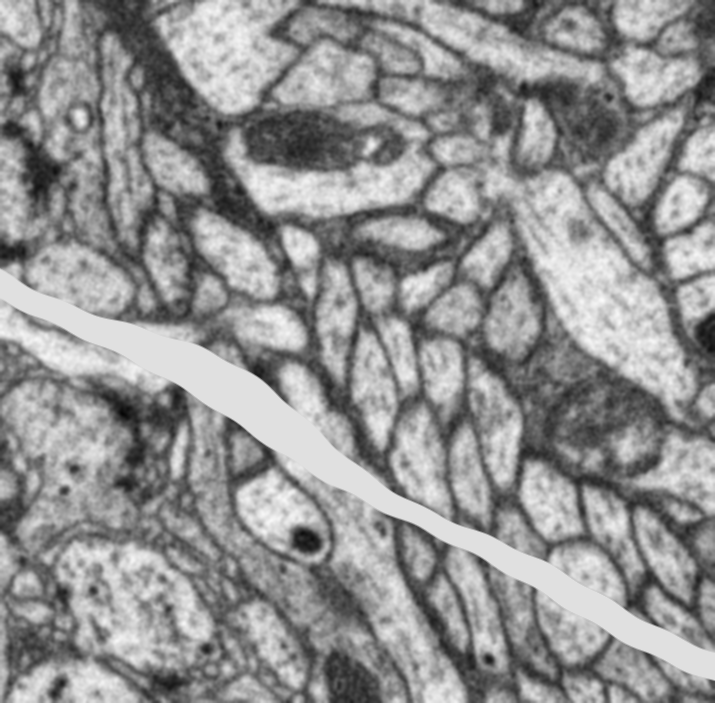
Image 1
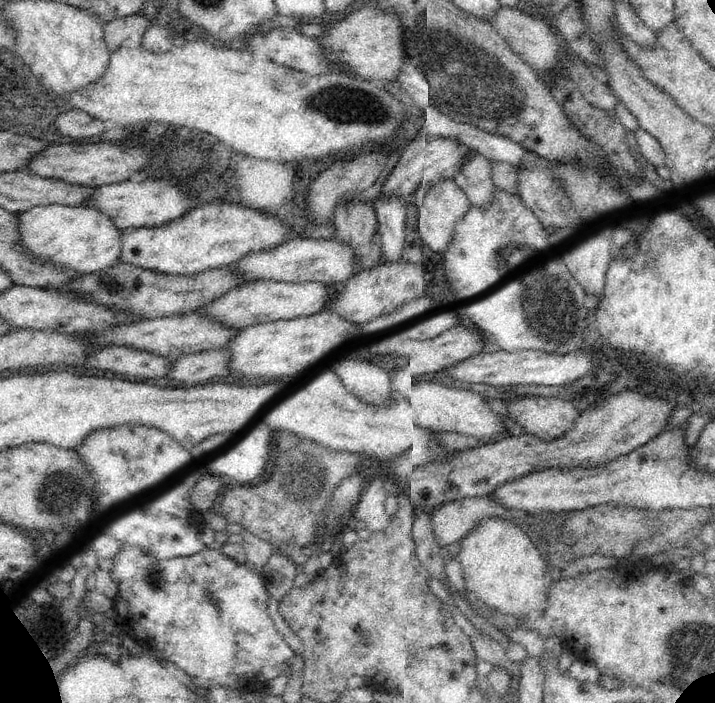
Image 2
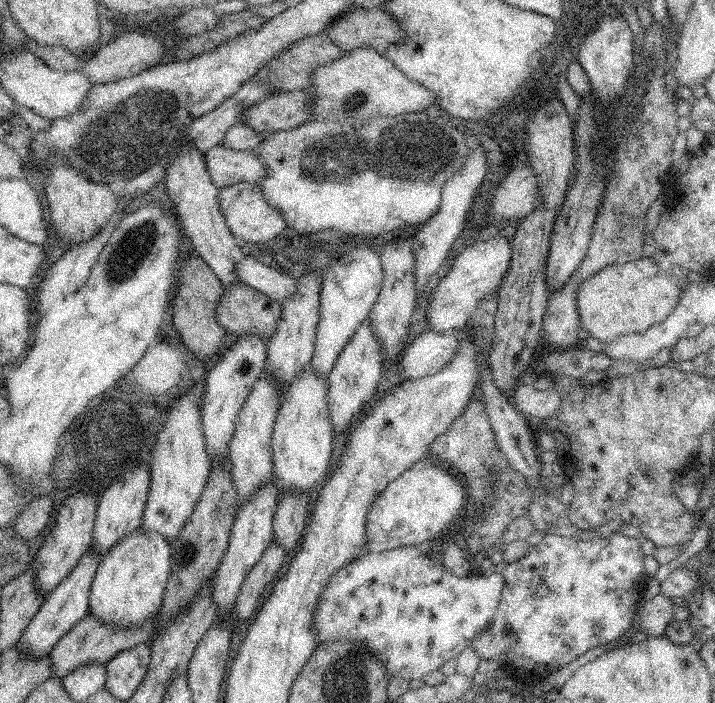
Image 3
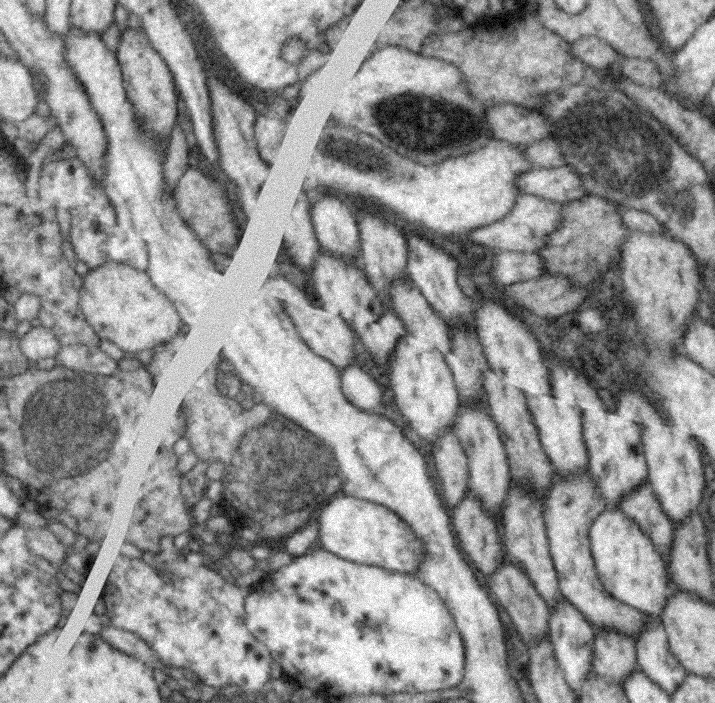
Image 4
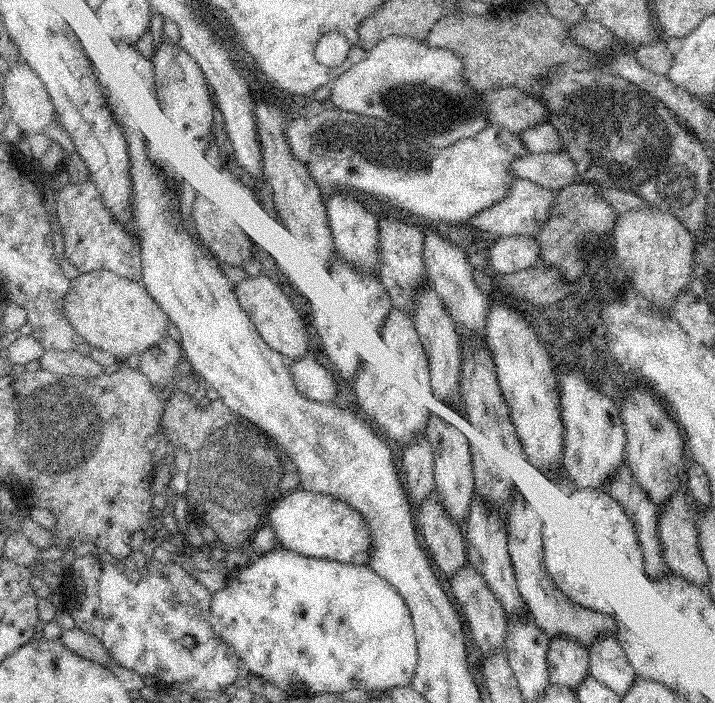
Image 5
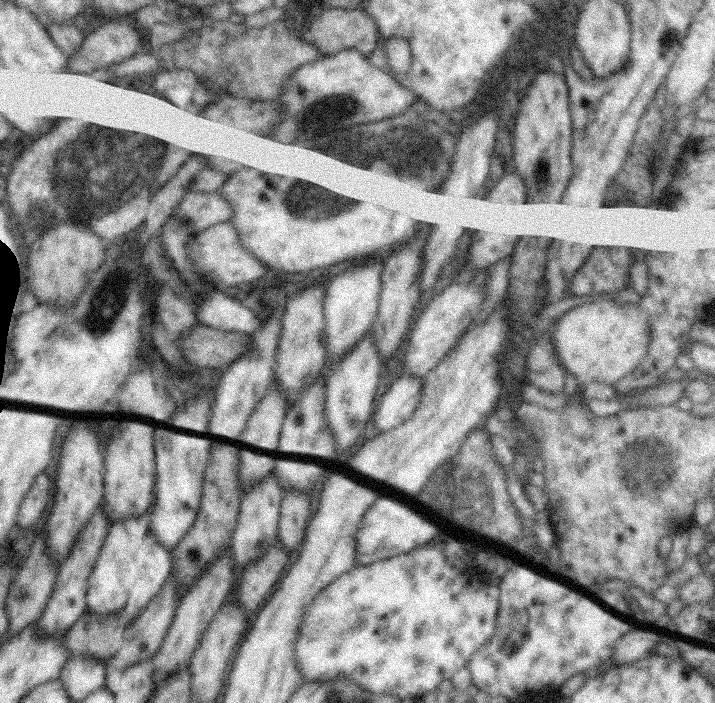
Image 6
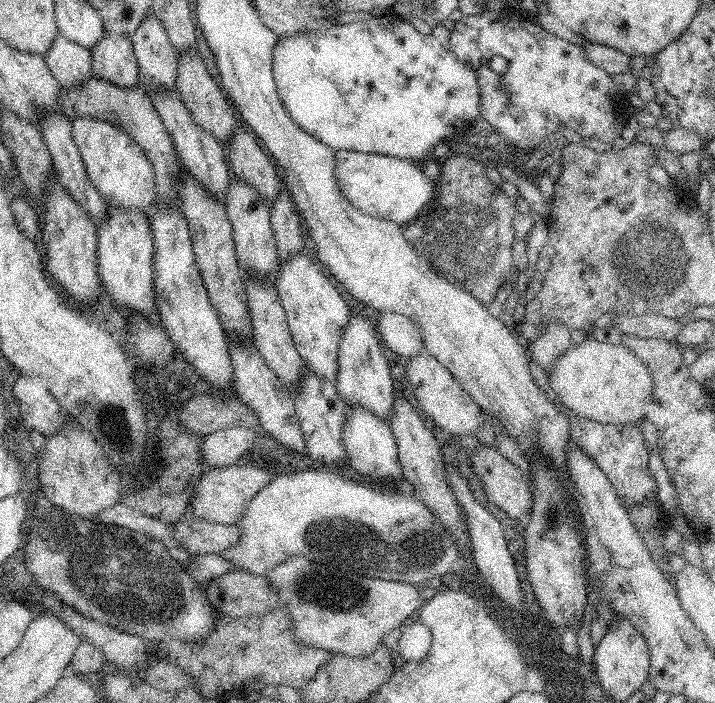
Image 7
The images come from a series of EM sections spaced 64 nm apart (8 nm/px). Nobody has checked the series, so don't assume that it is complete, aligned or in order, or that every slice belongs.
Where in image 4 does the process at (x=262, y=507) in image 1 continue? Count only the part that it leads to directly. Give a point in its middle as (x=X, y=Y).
(x=351, y=529)

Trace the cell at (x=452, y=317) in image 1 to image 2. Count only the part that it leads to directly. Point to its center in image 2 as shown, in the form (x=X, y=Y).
(x=355, y=223)

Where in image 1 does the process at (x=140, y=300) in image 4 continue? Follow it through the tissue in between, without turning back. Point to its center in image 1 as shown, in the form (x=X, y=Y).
(x=68, y=274)

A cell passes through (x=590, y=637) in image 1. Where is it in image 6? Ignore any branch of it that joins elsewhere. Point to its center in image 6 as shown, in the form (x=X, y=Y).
(x=132, y=553)

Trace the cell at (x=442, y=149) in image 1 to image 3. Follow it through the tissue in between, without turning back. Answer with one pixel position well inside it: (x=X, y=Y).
(x=224, y=168)

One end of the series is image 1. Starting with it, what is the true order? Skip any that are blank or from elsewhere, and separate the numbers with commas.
1, 3, 2, 6, 7, 5, 4

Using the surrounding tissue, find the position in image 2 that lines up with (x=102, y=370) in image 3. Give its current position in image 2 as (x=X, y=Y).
(x=241, y=129)

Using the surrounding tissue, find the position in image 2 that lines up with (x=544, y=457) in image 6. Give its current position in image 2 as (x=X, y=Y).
(x=372, y=534)

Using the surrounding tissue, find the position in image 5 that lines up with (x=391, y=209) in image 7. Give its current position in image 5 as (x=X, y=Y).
(x=305, y=501)

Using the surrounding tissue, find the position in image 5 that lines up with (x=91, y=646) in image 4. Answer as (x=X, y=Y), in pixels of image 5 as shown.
(x=56, y=651)

